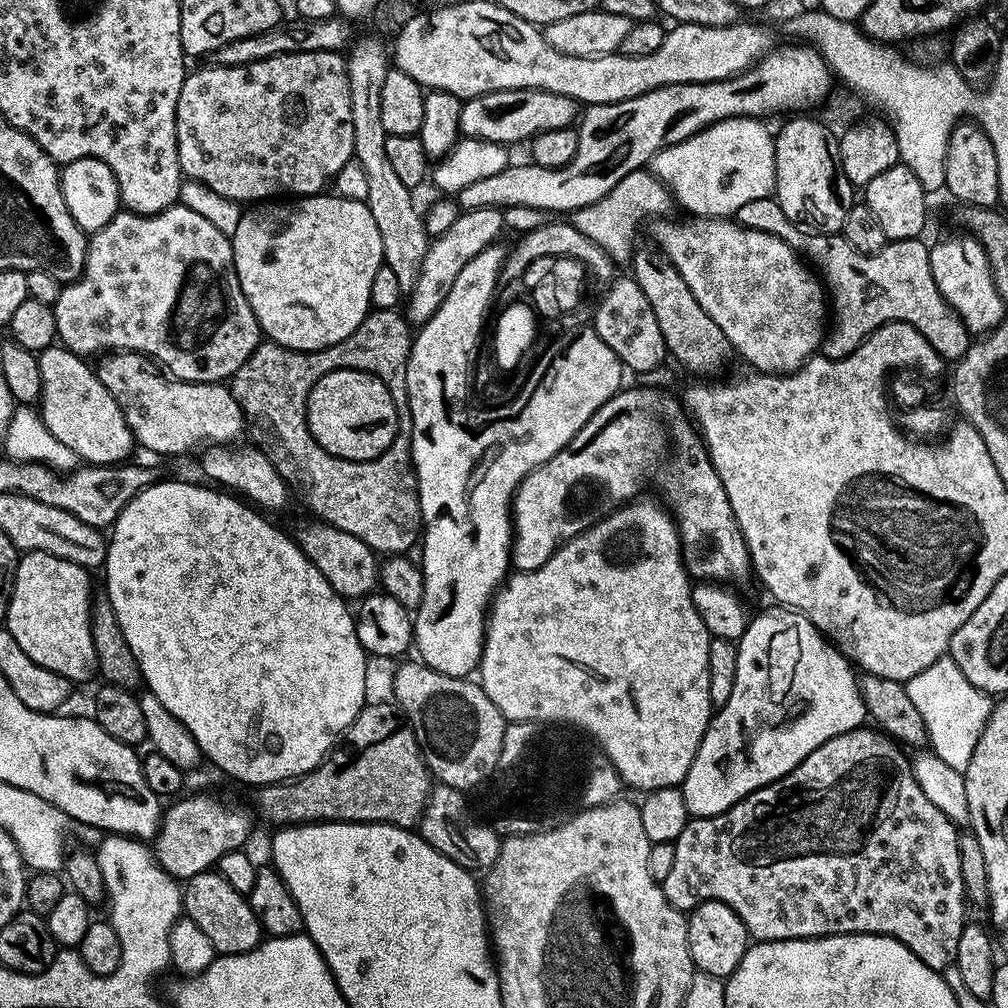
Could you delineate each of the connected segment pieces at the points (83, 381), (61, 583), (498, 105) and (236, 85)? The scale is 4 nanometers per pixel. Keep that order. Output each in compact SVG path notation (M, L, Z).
M53 346L43 349L38 356L40 363L41 386L38 401L38 416L42 421L49 437L55 440L61 449L69 448L76 456L81 456L81 461L89 465L119 464L127 461L134 449L134 437L114 394L102 386L102 382L96 377L93 365L87 359L76 356L63 346Z
M25 552L16 561L16 578L8 603L6 627L38 666L71 682L97 675L92 637L94 591L89 569L45 552Z
M537 88L492 91L467 100L461 108L459 131L469 139L494 141L495 144L512 146L514 142L527 141L550 129L573 127L580 116L579 101L565 95Z
M339 51L282 53L280 56L266 57L246 65L212 64L200 68L197 72L189 71L182 82L182 94L178 94L176 107L176 145L180 159L181 173L189 181L204 184L222 198L245 202L268 202L273 198L299 198L314 196L325 191L324 188L335 181L338 170L354 156L354 118L350 114L350 82L348 65Z

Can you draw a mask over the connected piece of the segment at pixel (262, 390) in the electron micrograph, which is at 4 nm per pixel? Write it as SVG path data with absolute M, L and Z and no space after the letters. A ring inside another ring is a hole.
M377 308L369 311L365 316L364 321L358 326L358 330L354 330L354 334L350 334L350 338L346 338L342 342L338 342L334 346L329 348L323 348L317 352L295 352L293 348L283 348L281 344L273 344L271 342L262 342L254 350L254 354L250 358L246 358L246 362L242 362L240 369L230 377L230 387L232 390L232 397L238 402L238 406L242 409L249 407L248 400L256 399L260 400L260 409L256 413L249 415L246 420L246 432L250 437L252 436L276 436L271 446L268 446L269 453L276 457L272 459L272 465L281 478L285 480L285 483L291 487L295 486L302 490L305 498L308 500L308 504L313 512L311 512L317 519L323 520L325 523L335 526L340 530L345 530L348 534L354 534L356 538L360 538L362 542L366 542L372 550L378 554L389 555L401 555L410 552L410 548L419 541L422 534L423 520L421 518L421 506L420 506L420 494L417 490L416 470L412 466L412 411L408 405L408 387L406 386L406 370L408 369L408 359L412 353L412 342L414 339L413 329L410 327L407 319L402 318L401 313L396 310L382 310ZM336 370L354 370L369 372L373 376L379 379L387 387L387 392L391 395L391 401L394 402L395 409L397 411L397 429L394 433L394 438L391 439L390 446L387 446L386 450L382 454L375 455L370 461L351 461L342 455L335 455L326 453L315 442L309 427L307 425L307 398L314 386L317 385L323 377L331 376Z

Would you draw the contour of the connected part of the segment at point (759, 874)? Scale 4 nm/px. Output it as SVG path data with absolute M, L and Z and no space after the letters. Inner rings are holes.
M861 726L855 728L852 732L843 732L834 738L830 738L830 742L822 742L822 746L818 746L818 750L814 750L805 758L802 763L794 770L790 770L790 774L786 774L782 779L776 780L766 787L758 789L754 794L750 794L744 800L738 801L729 812L723 812L717 816L698 816L689 819L686 830L682 830L682 834L678 834L678 838L674 842L672 852L672 865L668 868L664 880L662 876L662 887L666 898L670 902L670 906L674 906L679 912L688 914L698 905L703 904L706 900L717 900L726 906L730 906L730 910L734 910L734 914L738 914L738 918L742 918L742 922L748 928L749 937L753 941L761 940L815 940L817 936L854 936L863 934L865 936L889 936L898 942L902 942L902 946L909 948L913 954L922 962L926 962L926 966L937 970L943 970L955 961L958 954L958 940L962 937L963 928L966 925L964 918L964 904L966 905L966 897L964 895L964 883L962 882L962 858L960 857L960 836L958 835L957 825L953 824L950 818L946 816L937 806L926 798L922 792L921 786L915 780L912 772L912 766L909 757L904 757L900 753L901 749L883 731L877 730L872 726Z

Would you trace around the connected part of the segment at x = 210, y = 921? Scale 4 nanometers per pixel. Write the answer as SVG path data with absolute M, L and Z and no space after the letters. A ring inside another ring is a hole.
M217 871L199 872L185 881L182 890L182 908L185 915L198 923L210 938L219 955L250 952L262 942L264 931L247 902L247 897L236 890Z

